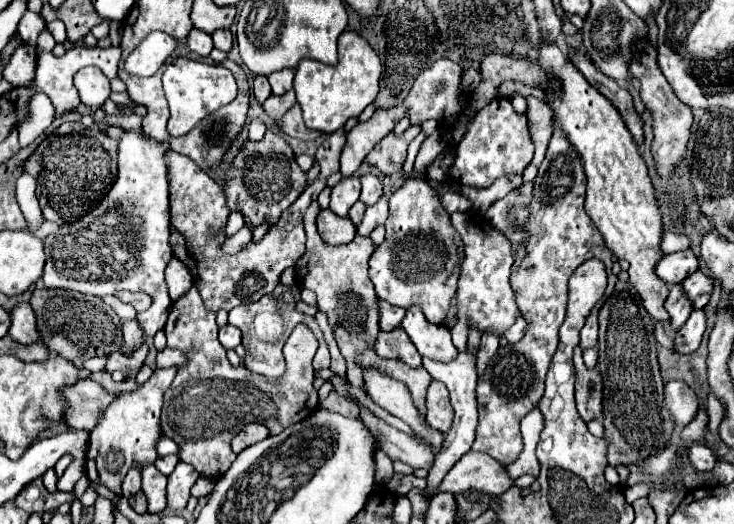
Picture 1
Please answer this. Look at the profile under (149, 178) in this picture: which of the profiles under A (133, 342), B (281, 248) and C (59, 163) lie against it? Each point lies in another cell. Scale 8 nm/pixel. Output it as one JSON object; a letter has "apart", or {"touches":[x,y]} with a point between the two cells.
{"A":{"touches":[139,325]},"B":{"touches":[168,201]},"C":{"touches":[105,195]}}

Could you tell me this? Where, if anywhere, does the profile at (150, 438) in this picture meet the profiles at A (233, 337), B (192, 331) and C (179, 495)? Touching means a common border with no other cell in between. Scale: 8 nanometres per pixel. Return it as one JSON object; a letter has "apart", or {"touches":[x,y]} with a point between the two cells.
{"A":"apart","B":{"touches":[163,401]},"C":"apart"}

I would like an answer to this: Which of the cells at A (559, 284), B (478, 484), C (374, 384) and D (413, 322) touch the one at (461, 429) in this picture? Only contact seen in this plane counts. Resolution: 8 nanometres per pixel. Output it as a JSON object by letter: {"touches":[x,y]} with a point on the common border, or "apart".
{"A":{"touches":[477,414]},"B":{"touches":[448,471]},"C":{"touches":[442,444]},"D":{"touches":[441,361]}}

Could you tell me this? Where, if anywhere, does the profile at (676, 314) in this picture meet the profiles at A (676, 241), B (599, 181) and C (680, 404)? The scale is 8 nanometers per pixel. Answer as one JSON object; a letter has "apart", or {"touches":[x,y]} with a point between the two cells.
{"A":"apart","B":{"touches":[664,306]},"C":"apart"}

